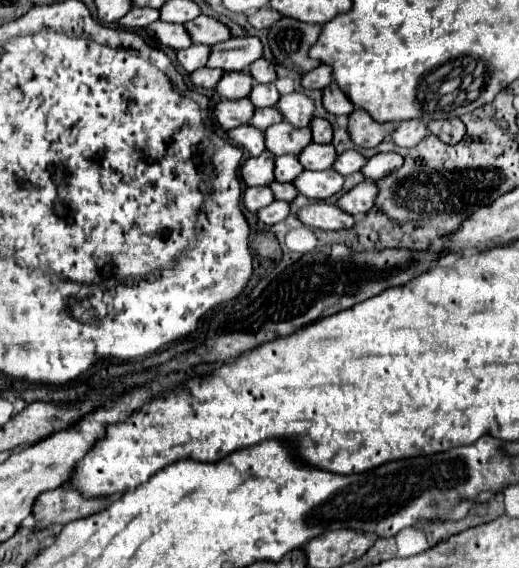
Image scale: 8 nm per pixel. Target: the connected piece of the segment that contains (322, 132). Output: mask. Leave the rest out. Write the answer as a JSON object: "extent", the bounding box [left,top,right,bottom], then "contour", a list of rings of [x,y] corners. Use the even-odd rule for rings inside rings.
{"extent":[310,118,332,144],"contour":[[[312,118],[310,128],[312,128],[312,142],[330,144],[330,140],[332,140],[332,126],[330,126],[328,120],[324,120],[324,118]]]}

